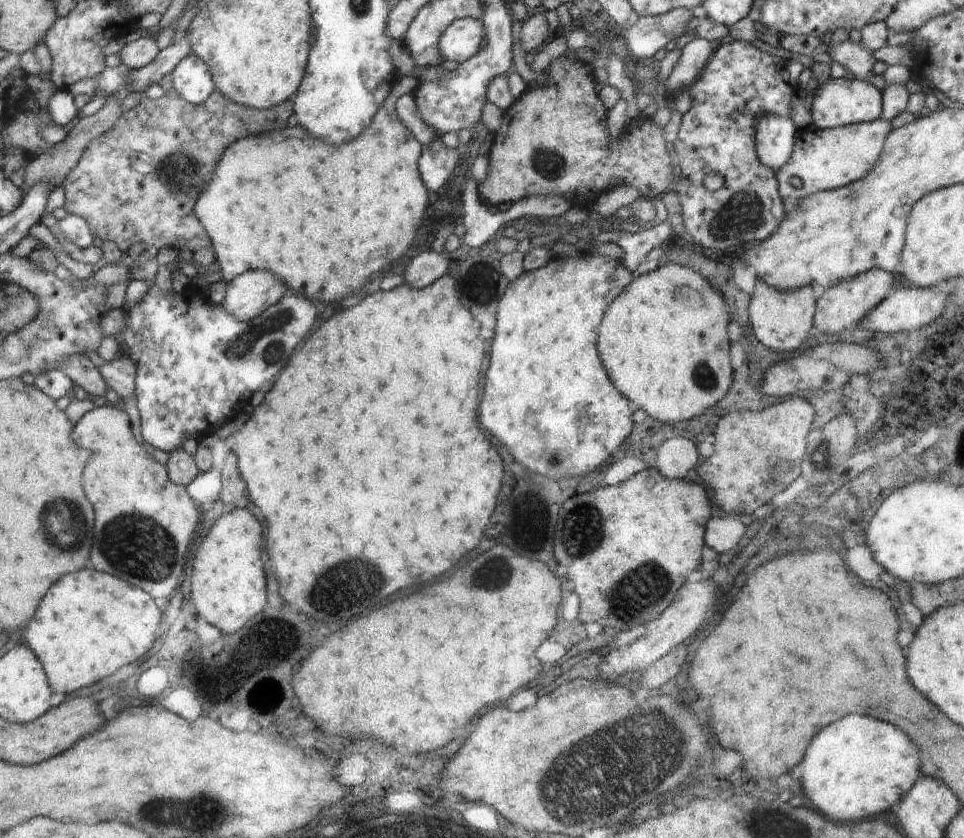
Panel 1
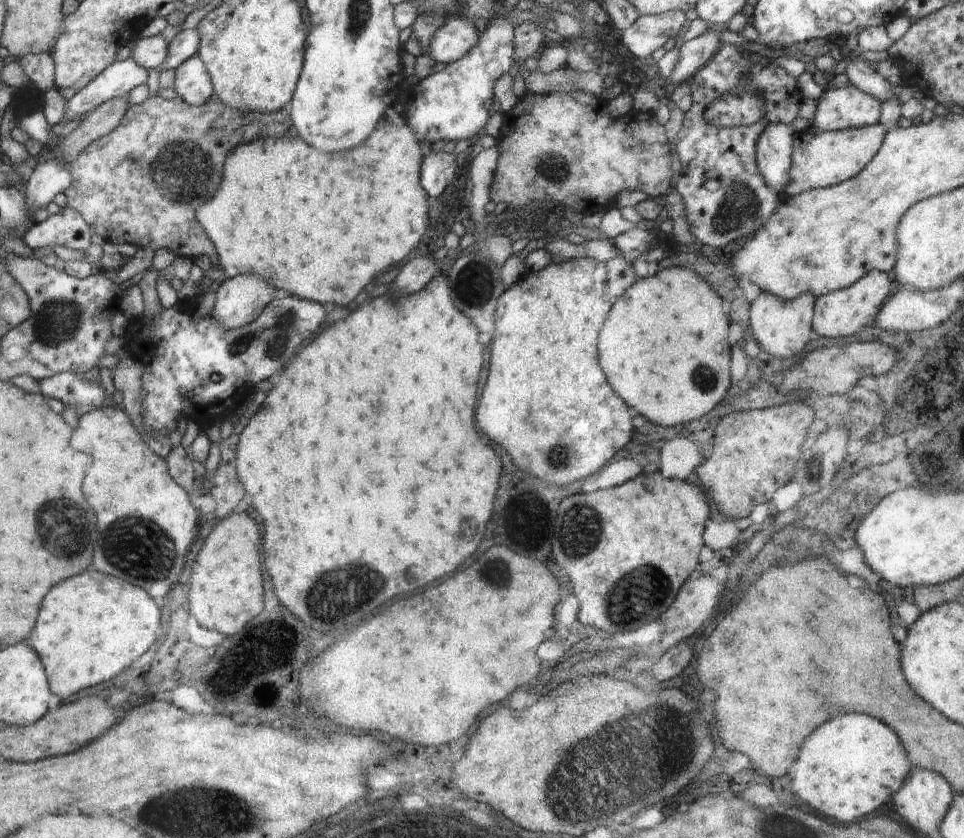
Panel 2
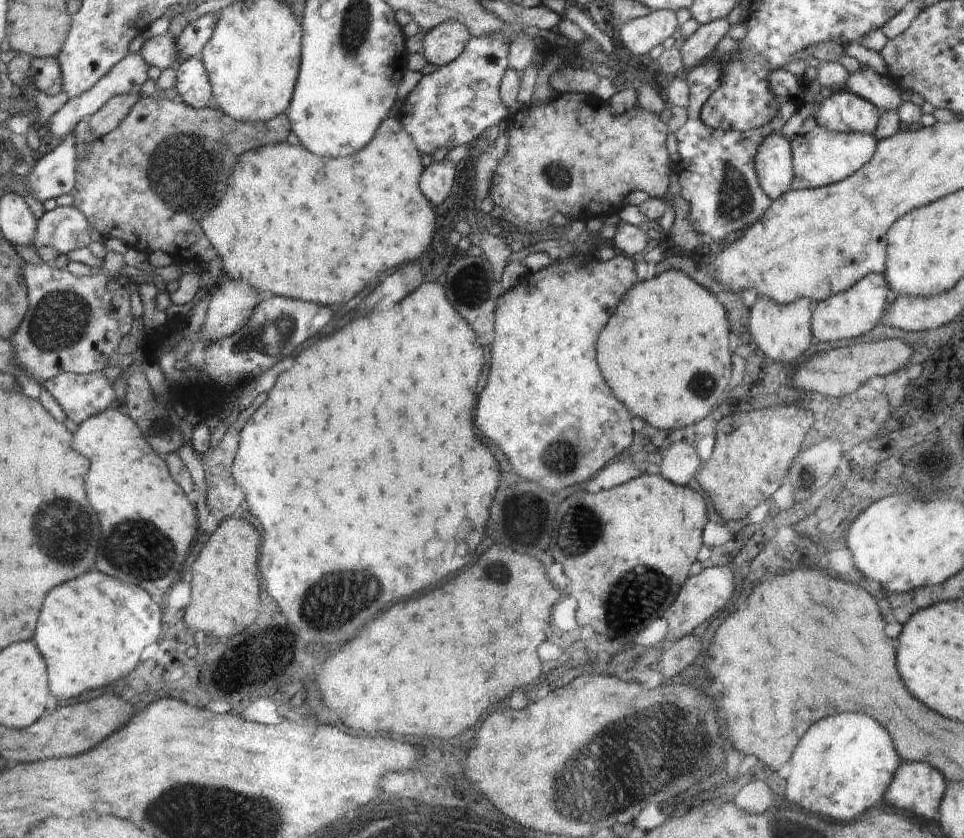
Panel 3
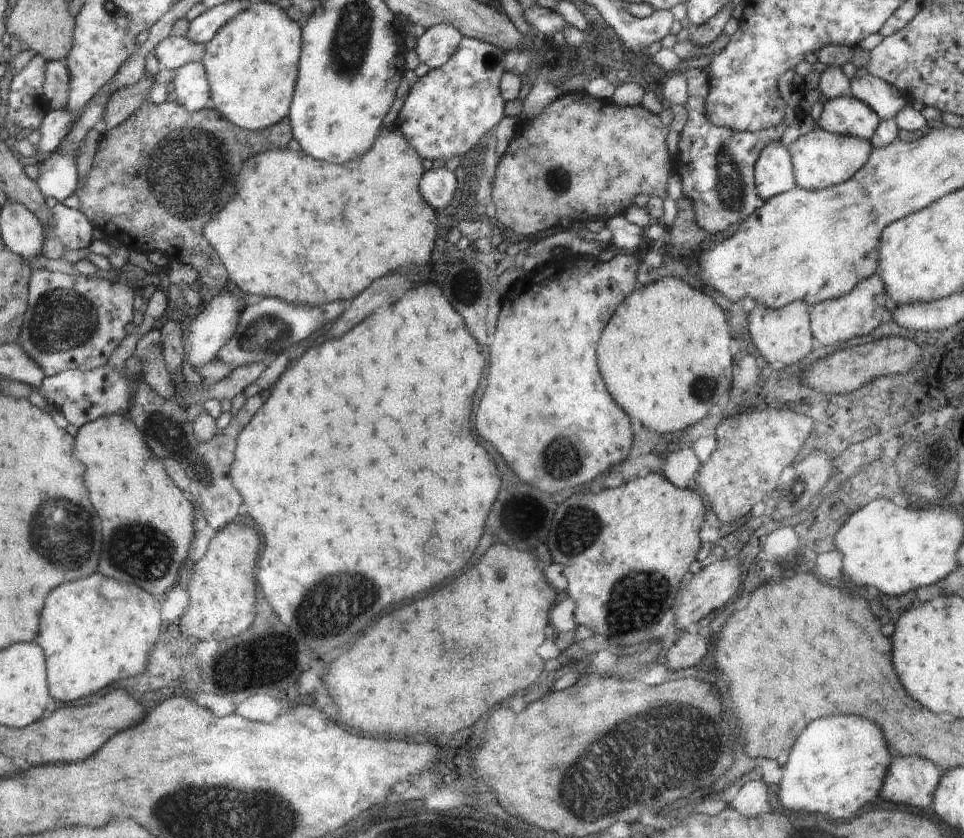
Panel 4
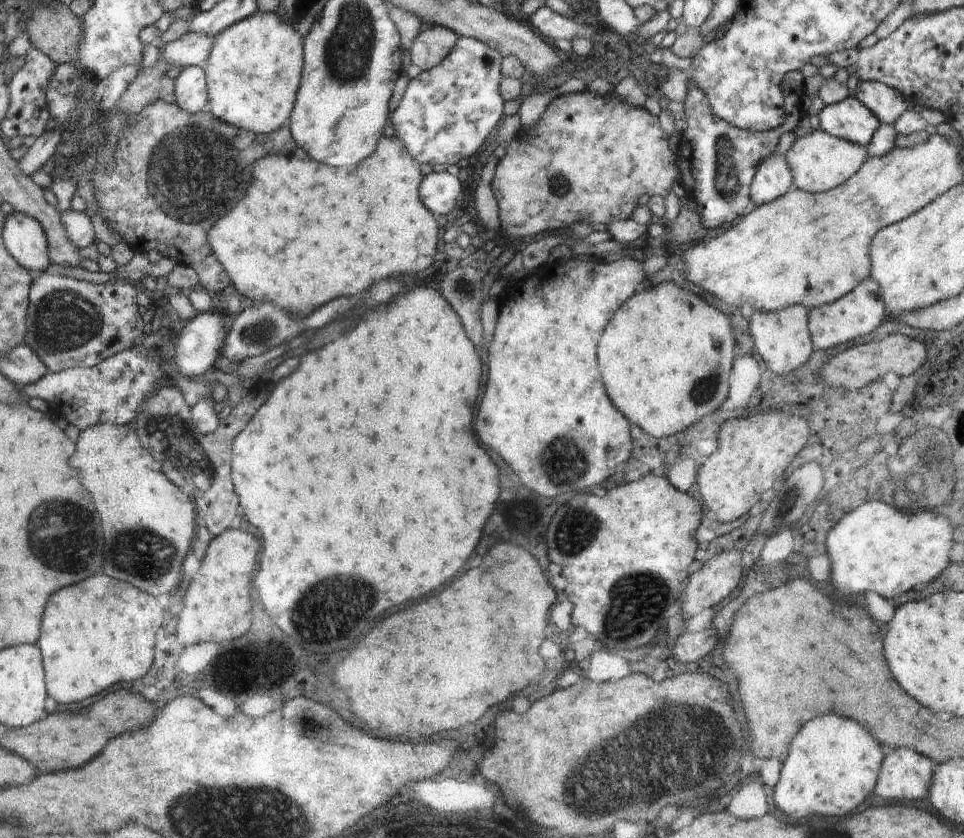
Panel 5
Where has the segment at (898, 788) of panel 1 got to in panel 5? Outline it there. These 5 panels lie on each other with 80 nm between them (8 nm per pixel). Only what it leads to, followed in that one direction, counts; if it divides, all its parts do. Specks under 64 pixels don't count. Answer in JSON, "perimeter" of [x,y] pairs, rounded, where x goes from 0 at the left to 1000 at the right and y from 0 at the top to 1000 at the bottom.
{"perimeter":[[[855,852],[836,862],[824,878],[817,905],[803,940],[803,957],[822,979],[838,971],[878,974],[907,943],[918,891],[890,862]]]}

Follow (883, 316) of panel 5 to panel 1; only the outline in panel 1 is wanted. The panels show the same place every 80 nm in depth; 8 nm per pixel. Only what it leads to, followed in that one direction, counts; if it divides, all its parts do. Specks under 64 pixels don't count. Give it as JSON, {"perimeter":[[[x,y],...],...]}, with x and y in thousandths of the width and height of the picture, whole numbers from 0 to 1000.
{"perimeter":[[[905,319],[898,325],[889,327],[887,331],[866,337],[857,342],[845,363],[843,387],[857,399],[869,397],[872,401],[883,396],[892,383],[904,372],[908,365],[917,358],[927,339],[926,326]]]}

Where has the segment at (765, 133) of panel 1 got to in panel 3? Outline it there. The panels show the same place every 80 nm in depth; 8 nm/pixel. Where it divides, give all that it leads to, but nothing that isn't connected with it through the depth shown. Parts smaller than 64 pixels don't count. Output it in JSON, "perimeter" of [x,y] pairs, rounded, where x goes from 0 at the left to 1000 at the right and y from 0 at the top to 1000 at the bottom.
{"perimeter":[[[810,155],[788,171],[783,184],[783,202],[790,227],[799,239],[820,227],[823,214],[821,167]]]}

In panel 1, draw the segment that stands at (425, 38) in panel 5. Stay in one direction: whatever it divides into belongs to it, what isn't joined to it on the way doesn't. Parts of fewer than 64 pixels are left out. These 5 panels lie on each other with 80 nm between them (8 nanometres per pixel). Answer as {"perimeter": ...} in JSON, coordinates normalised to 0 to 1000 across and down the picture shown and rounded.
{"perimeter":[[[493,21],[473,23],[463,32],[455,48],[455,61],[461,72],[480,75],[490,69],[504,50],[505,36]]]}

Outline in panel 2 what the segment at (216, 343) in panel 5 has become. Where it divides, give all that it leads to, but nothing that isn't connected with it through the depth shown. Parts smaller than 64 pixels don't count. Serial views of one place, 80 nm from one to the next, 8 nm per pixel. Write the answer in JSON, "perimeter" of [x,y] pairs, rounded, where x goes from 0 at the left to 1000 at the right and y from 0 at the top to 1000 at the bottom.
{"perimeter":[[[267,327],[232,333],[223,348],[220,377],[235,393],[252,390],[266,382],[287,350],[286,344]]]}

